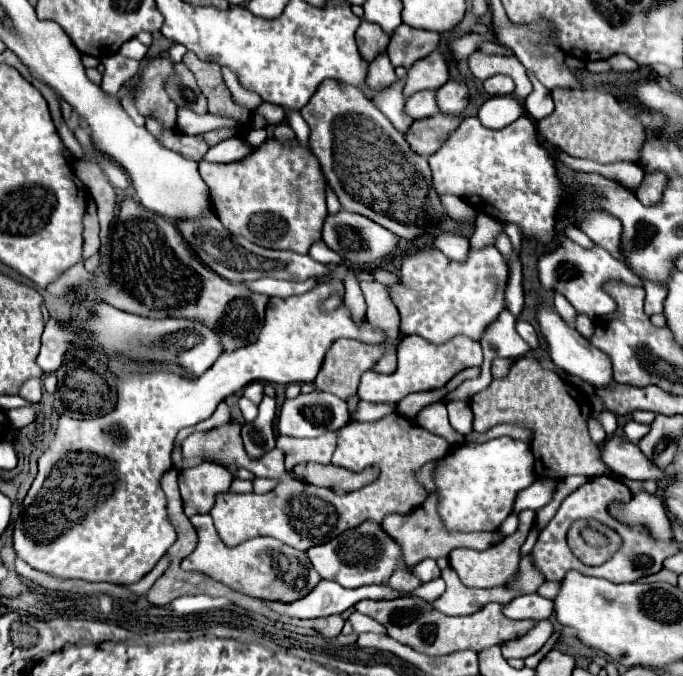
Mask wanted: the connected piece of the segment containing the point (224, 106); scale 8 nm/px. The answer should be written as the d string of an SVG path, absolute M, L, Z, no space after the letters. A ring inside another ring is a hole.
M186 53L182 63L186 63L186 67L194 73L196 81L198 81L198 87L200 91L206 95L208 99L208 113L212 115L220 115L220 117L230 117L234 119L238 125L238 129L228 129L228 127L222 127L222 129L214 129L214 131L208 131L208 133L202 133L200 137L210 145L218 145L220 141L224 139L230 139L230 137L246 137L248 129L250 129L250 121L252 121L252 111L246 111L246 107L238 107L222 79L222 73L220 73L220 67L218 63L206 63L206 61L200 61L194 53Z

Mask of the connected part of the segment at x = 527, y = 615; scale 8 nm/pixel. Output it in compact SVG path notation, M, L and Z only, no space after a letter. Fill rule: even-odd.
M538 593L516 597L510 603L506 603L502 609L502 613L510 619L534 619L534 621L548 619L552 611L554 611L554 603L550 599L540 597Z

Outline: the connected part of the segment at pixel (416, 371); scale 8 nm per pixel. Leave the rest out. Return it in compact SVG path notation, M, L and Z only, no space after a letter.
M406 337L398 345L398 367L392 375L380 375L372 370L366 371L361 379L357 394L362 401L370 403L398 403L408 393L432 391L444 387L456 373L468 367L478 367L482 363L480 343L468 337L454 337L450 343L432 345L422 337Z

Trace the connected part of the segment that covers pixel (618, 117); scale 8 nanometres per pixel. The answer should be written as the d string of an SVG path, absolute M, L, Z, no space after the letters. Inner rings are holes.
M556 89L552 91L552 99L554 99L554 113L550 117L544 117L536 123L538 133L554 143L556 147L560 147L562 151L566 151L572 157L584 157L584 159L592 159L598 163L618 163L618 161L630 161L630 163L638 163L638 155L642 151L642 143L646 141L644 137L644 127L638 119L634 119L626 109L622 109L618 105L618 101L604 93L604 91L572 91L572 89Z

